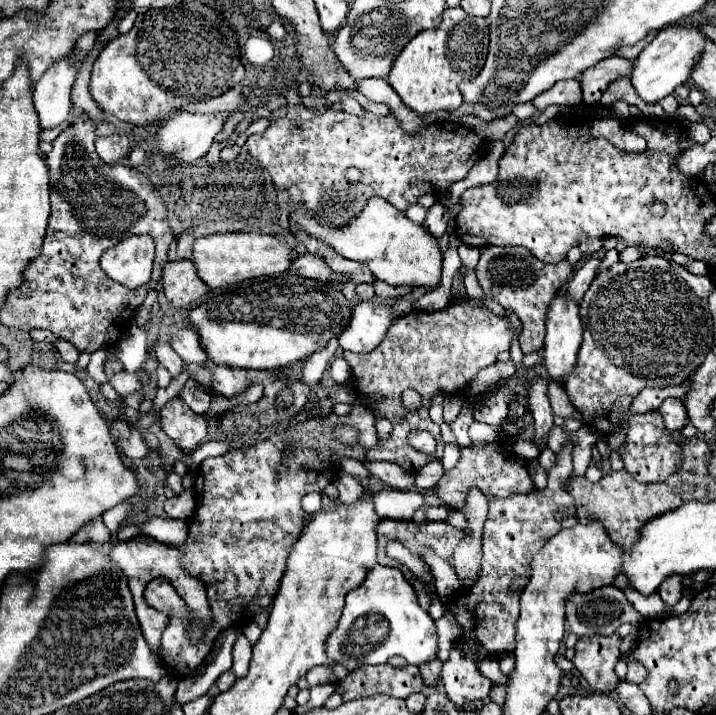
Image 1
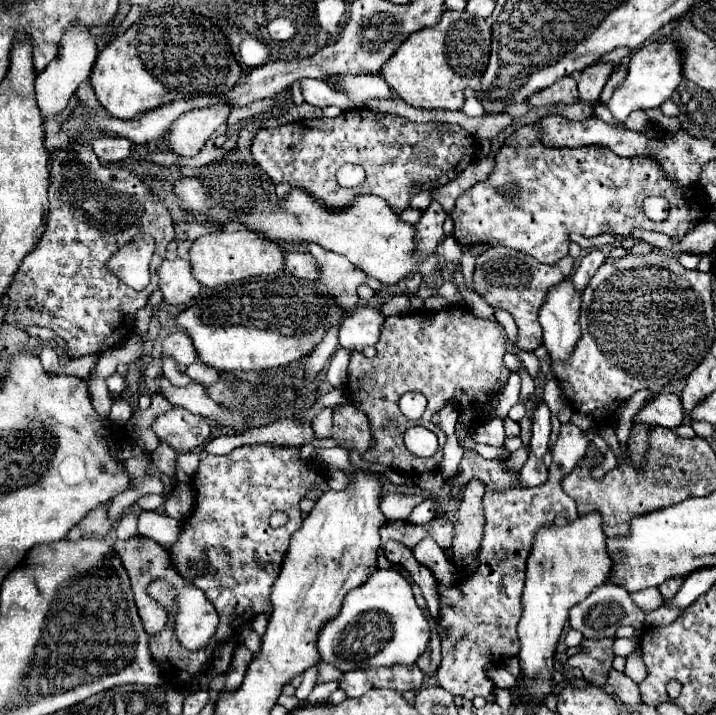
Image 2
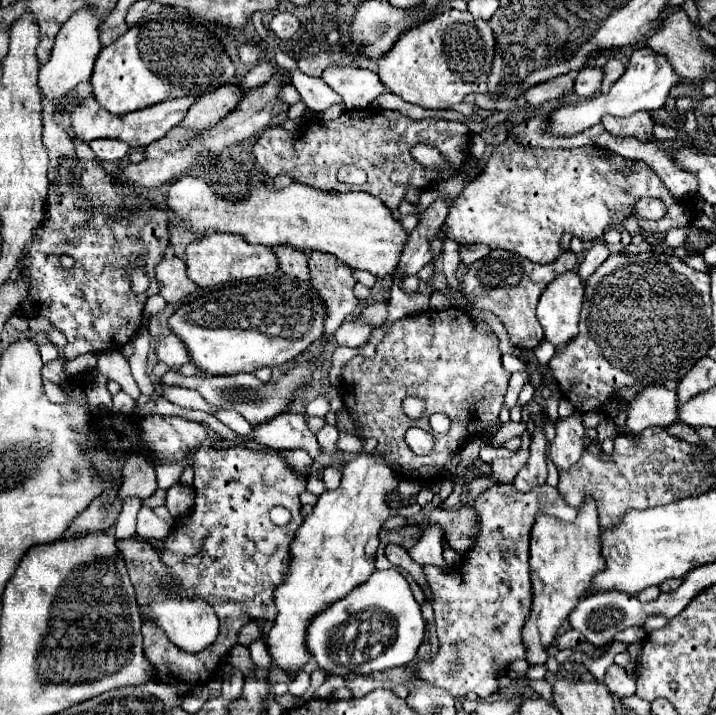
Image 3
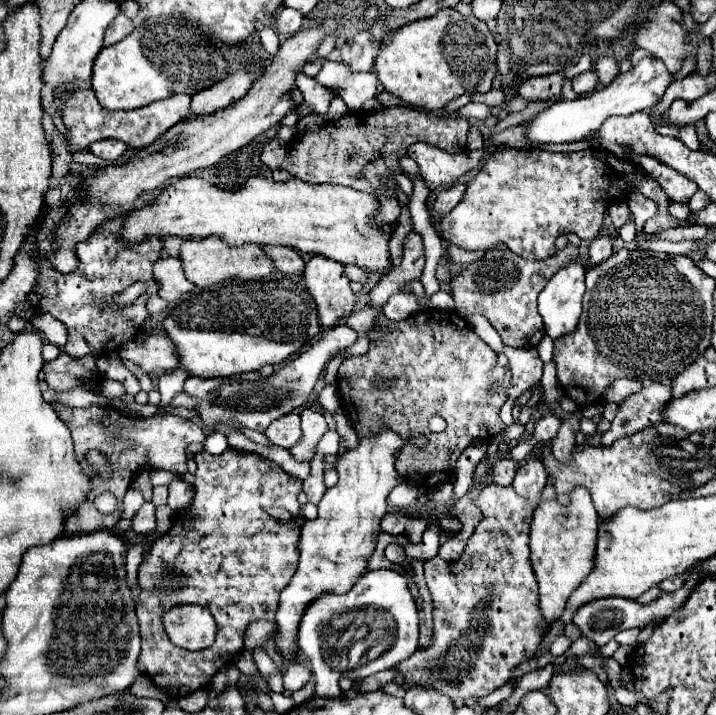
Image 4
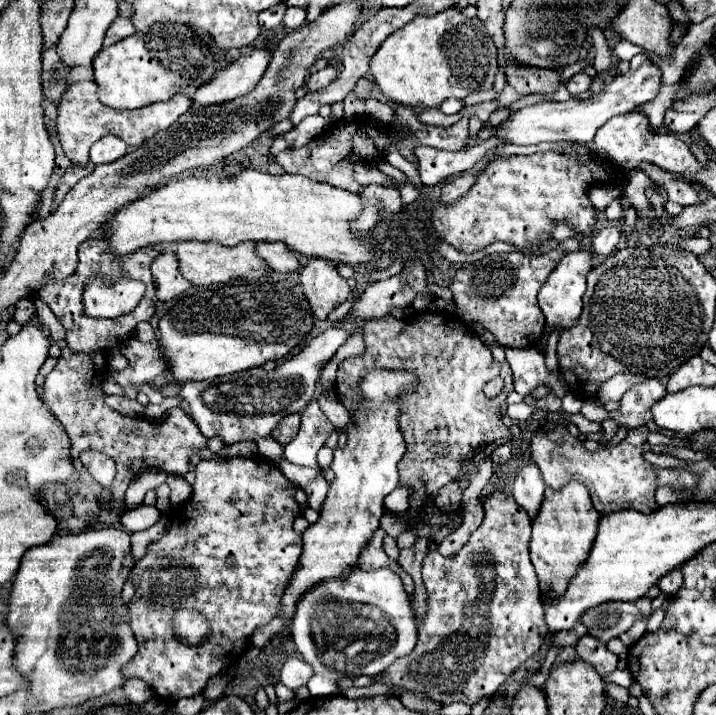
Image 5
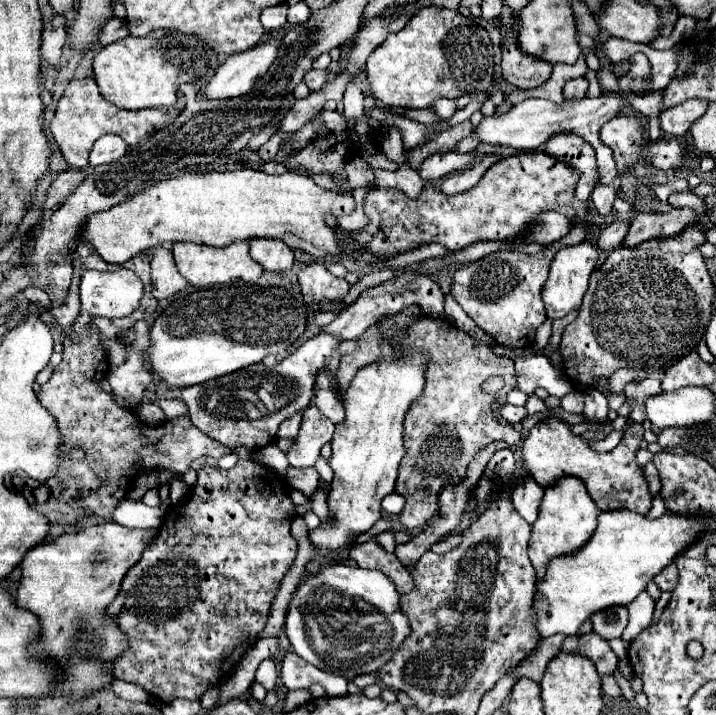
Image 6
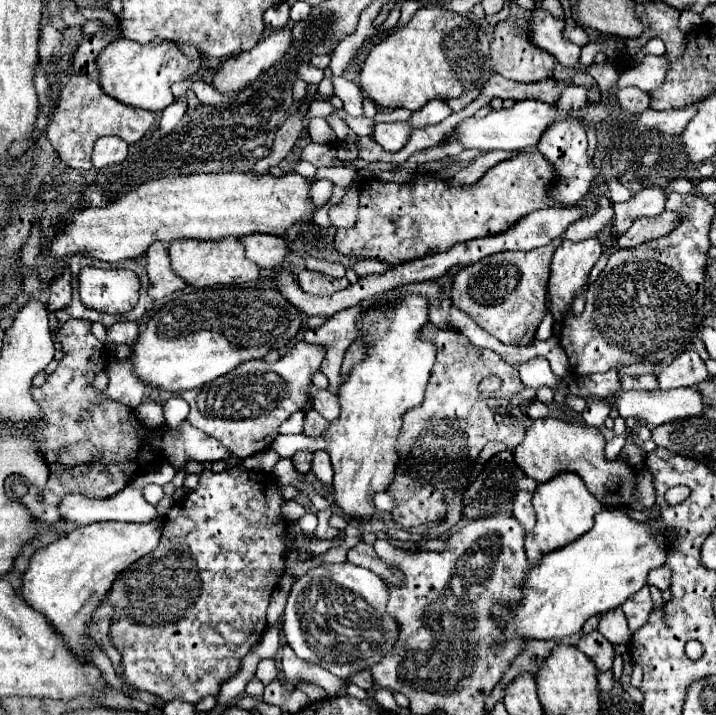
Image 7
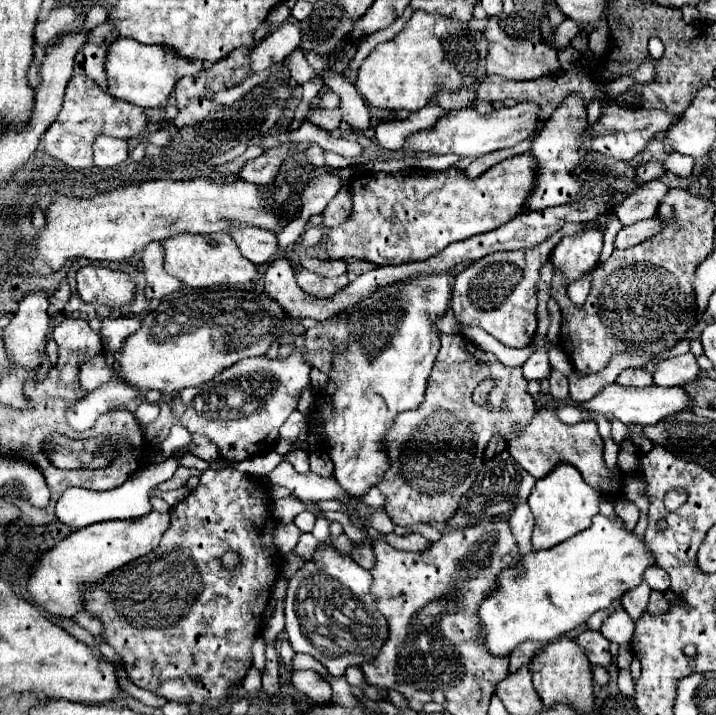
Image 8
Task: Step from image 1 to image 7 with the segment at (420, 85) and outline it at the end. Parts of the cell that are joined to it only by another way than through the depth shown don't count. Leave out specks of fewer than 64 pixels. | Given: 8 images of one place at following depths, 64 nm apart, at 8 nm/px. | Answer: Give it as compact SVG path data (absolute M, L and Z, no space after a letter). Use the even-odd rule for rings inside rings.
M426 6L420 8L404 28L396 30L370 50L368 58L362 64L360 86L366 96L380 108L408 108L414 112L434 98L458 98L468 90L482 88L488 82L490 74L492 68L488 34L472 20L458 16L456 12L450 12L442 6Z

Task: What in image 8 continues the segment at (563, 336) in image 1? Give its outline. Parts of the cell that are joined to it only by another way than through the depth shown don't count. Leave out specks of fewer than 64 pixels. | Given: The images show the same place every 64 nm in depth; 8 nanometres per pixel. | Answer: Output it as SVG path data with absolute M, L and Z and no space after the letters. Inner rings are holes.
M586 228L578 236L566 236L552 252L554 270L560 270L566 286L580 280L598 264L602 250L602 230Z

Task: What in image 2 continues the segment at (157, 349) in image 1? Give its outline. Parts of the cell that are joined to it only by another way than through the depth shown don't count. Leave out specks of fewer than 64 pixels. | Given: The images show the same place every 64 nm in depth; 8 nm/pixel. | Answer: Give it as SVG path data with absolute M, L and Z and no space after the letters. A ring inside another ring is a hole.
M160 354L160 358L162 358L162 372L164 372L164 376L170 380L170 384L174 384L174 386L186 386L186 384L192 382L190 376L182 374L182 372L176 368L177 363L174 362L174 358L170 358L168 354Z

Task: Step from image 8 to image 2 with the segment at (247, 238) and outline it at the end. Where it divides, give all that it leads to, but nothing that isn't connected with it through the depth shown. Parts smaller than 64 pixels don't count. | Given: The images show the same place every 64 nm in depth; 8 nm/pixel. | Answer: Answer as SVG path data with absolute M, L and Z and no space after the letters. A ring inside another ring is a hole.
M286 252L286 266L284 270L292 276L304 278L304 280L318 280L320 278L320 268L312 254L308 252Z

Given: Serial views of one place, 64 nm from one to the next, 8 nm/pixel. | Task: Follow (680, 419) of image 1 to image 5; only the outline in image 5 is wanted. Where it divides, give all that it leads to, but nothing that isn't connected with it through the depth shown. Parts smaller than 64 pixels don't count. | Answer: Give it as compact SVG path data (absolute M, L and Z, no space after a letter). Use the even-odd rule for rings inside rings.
M650 378L642 384L636 384L624 394L624 398L620 400L620 408L612 412L612 418L618 424L618 428L634 430L646 426L652 420L650 412L652 404L656 404L664 396L666 396L666 386Z

